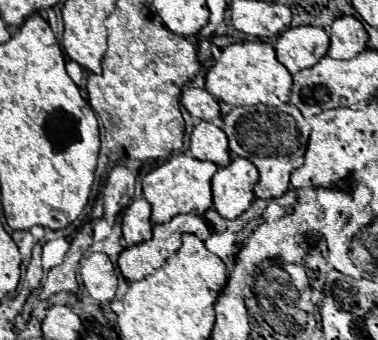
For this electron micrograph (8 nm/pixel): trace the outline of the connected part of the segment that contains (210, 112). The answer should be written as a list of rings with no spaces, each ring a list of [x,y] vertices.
[[[186,86],[180,94],[180,104],[196,120],[214,120],[218,116],[218,106],[204,88]]]

